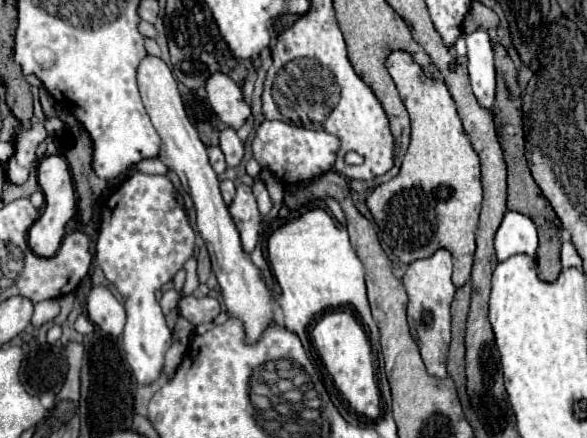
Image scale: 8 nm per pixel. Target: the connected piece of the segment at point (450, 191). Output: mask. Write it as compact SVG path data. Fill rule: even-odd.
M403 50L391 52L385 66L411 116L411 144L399 174L377 186L367 196L367 206L379 226L383 242L403 264L427 258L435 250L445 248L453 254L457 264L453 284L463 286L471 274L481 208L479 156L471 148L443 80L429 80L413 56Z

